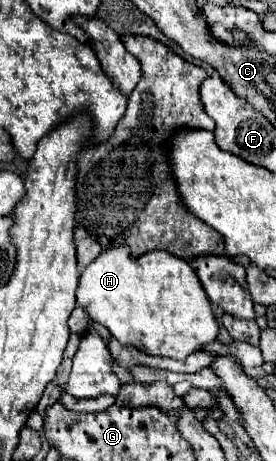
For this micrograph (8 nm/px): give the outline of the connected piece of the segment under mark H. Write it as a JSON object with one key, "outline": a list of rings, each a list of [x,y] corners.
{"outline":[[[112,246],[110,250],[102,250],[100,256],[82,270],[76,298],[78,304],[90,314],[90,318],[106,326],[118,342],[132,344],[152,356],[184,360],[202,344],[208,344],[218,336],[218,320],[196,272],[188,262],[164,250],[152,250],[138,258],[130,258],[128,246]]]}

